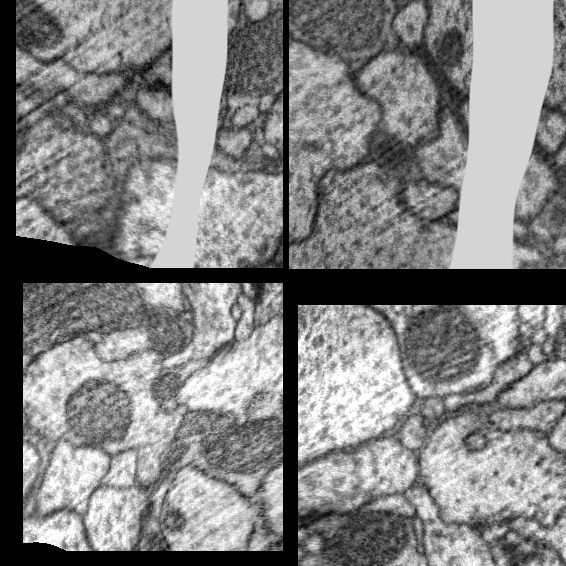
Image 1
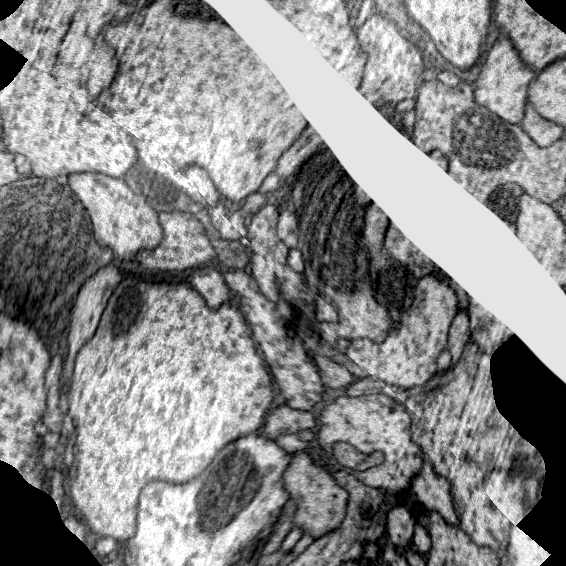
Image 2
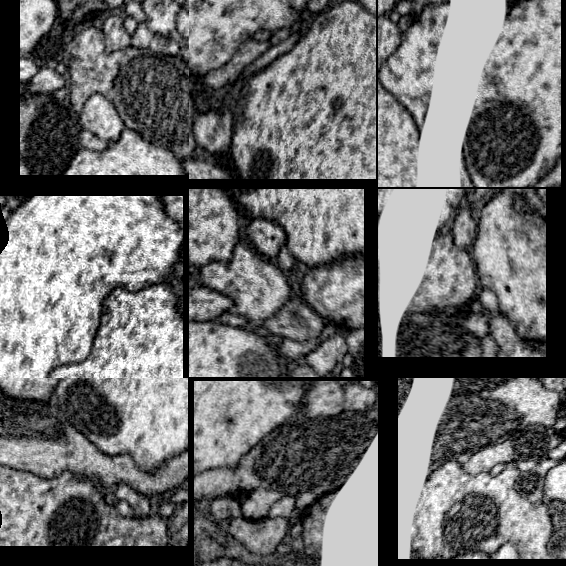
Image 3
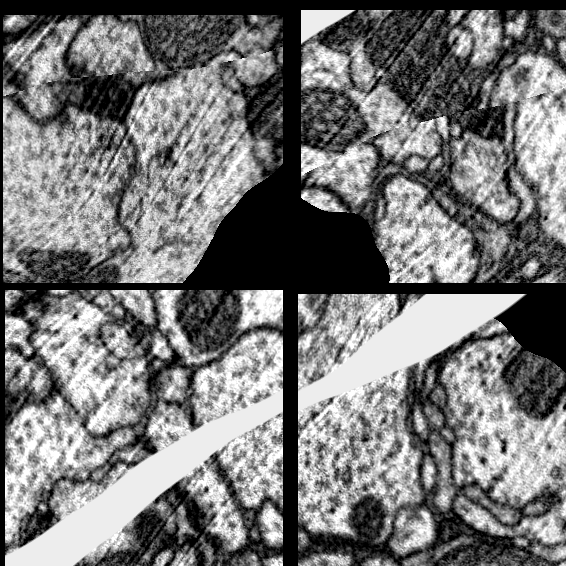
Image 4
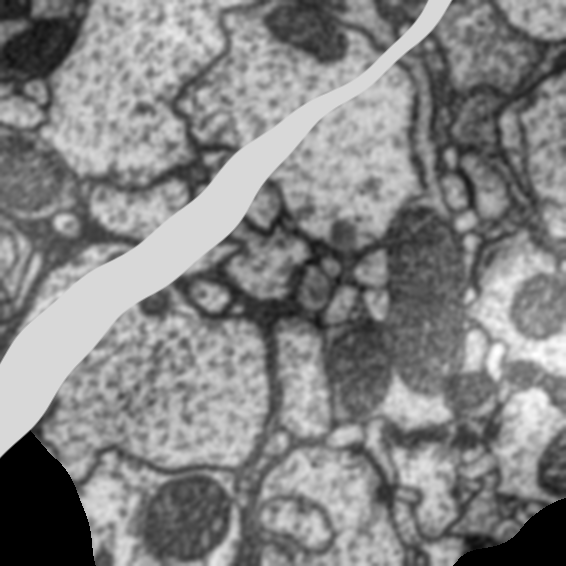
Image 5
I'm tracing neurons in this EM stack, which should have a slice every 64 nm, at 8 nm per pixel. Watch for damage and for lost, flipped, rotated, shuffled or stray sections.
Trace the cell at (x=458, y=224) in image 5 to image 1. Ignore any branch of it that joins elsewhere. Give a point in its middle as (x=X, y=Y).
(x=245, y=116)

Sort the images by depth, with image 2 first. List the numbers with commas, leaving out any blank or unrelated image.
2, 4, 1, 3, 5

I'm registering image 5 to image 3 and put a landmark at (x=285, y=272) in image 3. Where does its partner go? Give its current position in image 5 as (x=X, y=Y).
(x=259, y=303)

